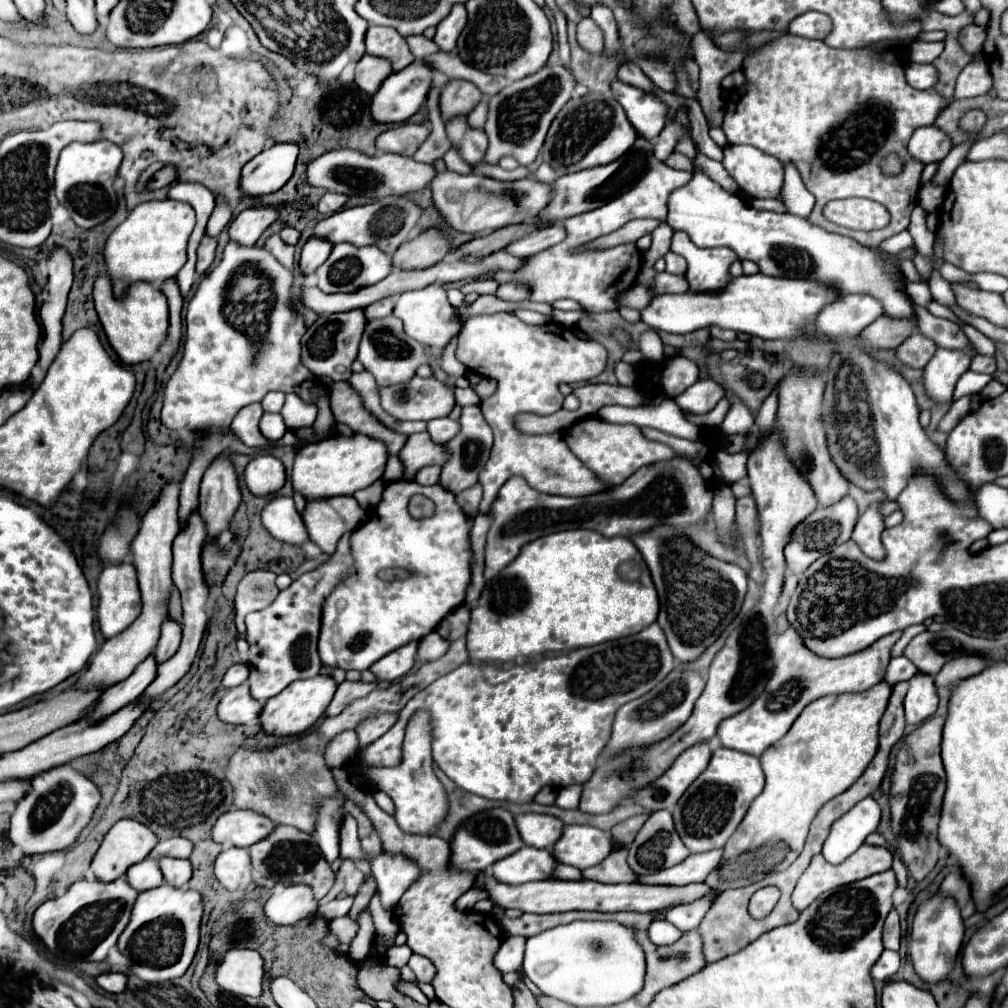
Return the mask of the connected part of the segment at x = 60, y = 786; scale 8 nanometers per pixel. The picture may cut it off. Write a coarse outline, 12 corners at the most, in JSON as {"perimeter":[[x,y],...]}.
{"perimeter":[[71,766],[31,778],[9,840],[25,856],[65,850],[101,794]]}

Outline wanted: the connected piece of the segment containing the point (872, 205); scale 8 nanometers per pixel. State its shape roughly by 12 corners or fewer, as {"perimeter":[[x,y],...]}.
{"perimeter":[[865,198],[831,200],[823,216],[851,230],[881,230],[891,216]]}

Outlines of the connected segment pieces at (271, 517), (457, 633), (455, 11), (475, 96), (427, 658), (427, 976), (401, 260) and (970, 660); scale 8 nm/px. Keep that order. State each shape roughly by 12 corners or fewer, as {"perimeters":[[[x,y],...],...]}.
{"perimeters":[[[291,496],[263,508],[267,532],[281,542],[303,546],[307,528]],[[465,606],[453,610],[451,640],[465,636],[469,624],[469,610]],[[455,4],[437,26],[435,44],[451,52],[467,24],[467,10]],[[449,80],[441,114],[469,114],[481,90],[469,80]],[[437,631],[419,642],[417,654],[431,662],[447,652],[451,644]],[[419,954],[409,958],[409,968],[419,982],[431,982],[435,966]],[[433,228],[399,246],[393,266],[423,270],[449,246]],[[965,654],[947,662],[935,682],[953,686],[979,674],[987,658]]]}

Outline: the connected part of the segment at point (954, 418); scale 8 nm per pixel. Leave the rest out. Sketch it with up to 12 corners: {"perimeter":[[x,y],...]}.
{"perimeter":[[971,396],[952,402],[939,423],[949,433],[971,411]]}

